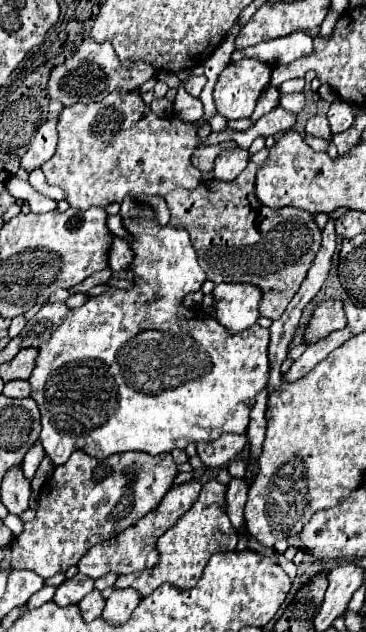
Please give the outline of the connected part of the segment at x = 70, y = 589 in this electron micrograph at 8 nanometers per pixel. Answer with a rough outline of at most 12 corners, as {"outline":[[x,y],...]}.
{"outline":[[78,574],[58,586],[52,602],[78,604],[94,580]]}

